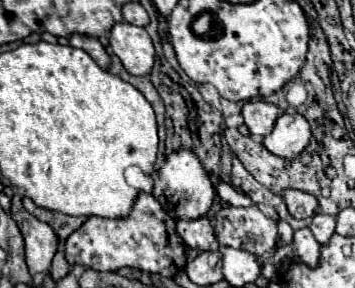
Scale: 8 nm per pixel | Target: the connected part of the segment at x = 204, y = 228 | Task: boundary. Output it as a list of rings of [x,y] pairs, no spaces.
[[[207,217],[199,219],[177,219],[177,235],[183,239],[185,245],[197,249],[197,251],[209,251],[215,243],[213,227]]]

